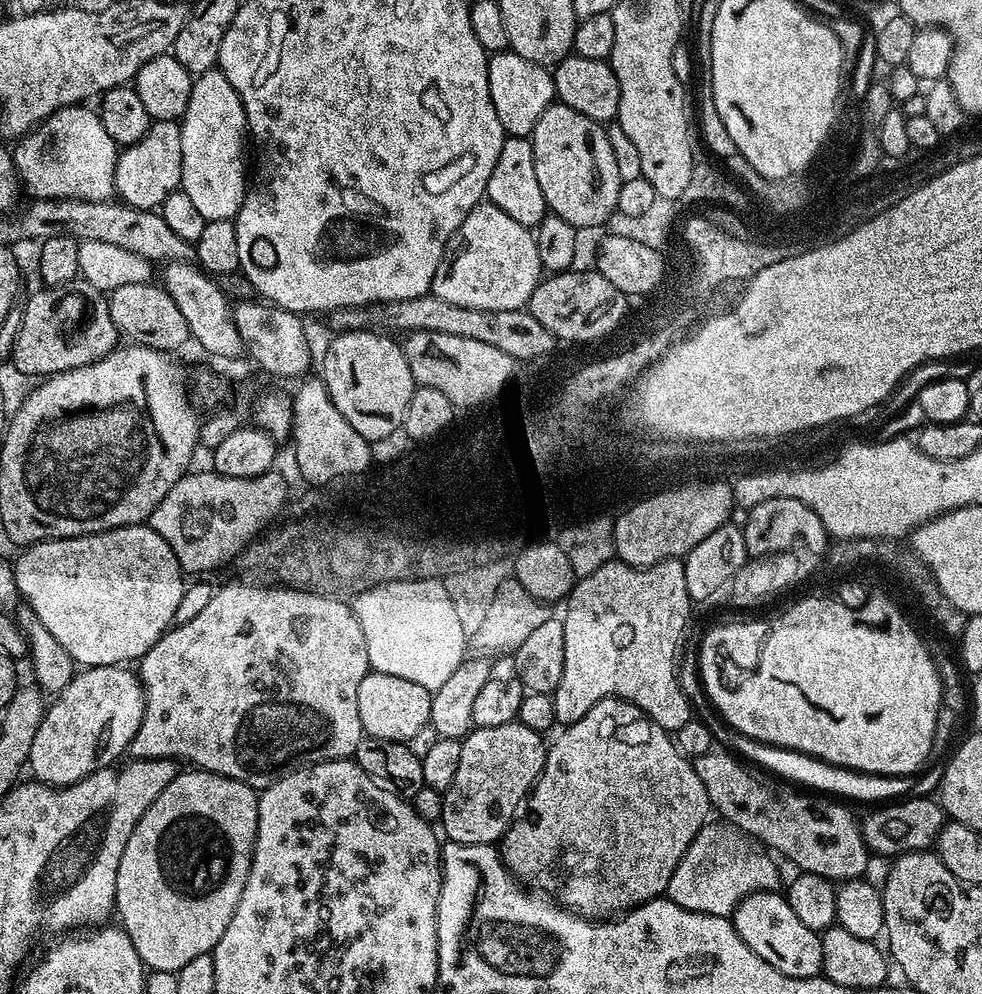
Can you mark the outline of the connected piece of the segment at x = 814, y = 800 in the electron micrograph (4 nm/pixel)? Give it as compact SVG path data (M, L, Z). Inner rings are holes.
M713 750L705 756L695 757L694 763L698 778L702 778L702 782L706 786L709 805L715 811L717 808L725 816L721 817L731 827L743 832L753 841L759 842L765 849L771 850L773 853L781 852L790 863L797 864L797 869L800 872L825 876L827 880L833 882L859 880L867 873L864 871L868 868L870 853L864 841L861 825L843 808L843 803L832 798L821 798L816 794L803 796L803 791L797 790L787 783L777 782L775 779L761 774L755 767L741 762L735 755L732 757L727 754L728 752L724 750Z

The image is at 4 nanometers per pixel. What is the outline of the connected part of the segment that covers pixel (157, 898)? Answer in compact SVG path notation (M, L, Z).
M184 771L168 783L166 790L154 798L150 810L142 814L118 862L114 912L117 917L120 915L119 927L134 942L138 958L152 972L178 973L186 962L207 956L215 948L226 926L230 926L234 910L238 910L242 890L246 890L258 830L257 789L216 772Z

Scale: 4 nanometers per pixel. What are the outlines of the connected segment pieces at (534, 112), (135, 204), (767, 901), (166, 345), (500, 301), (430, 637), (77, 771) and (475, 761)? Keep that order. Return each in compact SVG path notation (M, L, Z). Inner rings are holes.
M505 50L489 55L488 81L490 102L494 102L494 114L498 114L498 122L502 122L504 135L531 137L534 126L538 126L538 118L542 118L545 110L556 100L552 72L545 65L522 58L522 54Z
M153 120L146 134L116 157L115 195L132 208L159 209L161 202L180 188L181 178L182 134L174 120Z
M779 891L755 892L738 905L730 919L736 927L736 932L774 970L782 970L790 978L810 978L821 975L824 963L822 962L821 933L810 930L800 919L794 910L790 910L790 902L787 895Z
M133 282L130 286L118 286L108 296L110 318L114 318L114 326L120 331L121 337L127 338L132 344L141 344L143 348L153 348L159 352L175 353L175 348L180 348L184 343L189 343L188 326L186 318L182 316L178 306L174 306L174 298L159 283Z
M481 202L474 206L474 210L470 210L470 214L466 214L462 226L458 226L458 230L454 230L454 234L448 240L446 250L442 254L442 262L438 262L438 270L434 274L431 295L442 298L446 302L454 302L454 306L470 306L470 310L514 310L515 308L524 308L527 305L541 279L542 269L540 267L538 246L536 245L533 229L522 226L522 222L514 222L514 218L510 218L510 214L505 214L502 210L498 210L498 206Z
M443 579L394 581L374 586L356 594L351 605L358 618L358 626L362 626L362 634L366 637L366 654L371 671L395 674L397 678L406 678L410 682L418 682L418 686L434 690L442 686L442 682L446 682L446 678L450 678L450 674L454 674L454 670L458 670L460 663L466 659L462 625L458 622Z
M111 664L97 668L85 667L77 671L61 692L55 693L56 700L47 705L38 734L34 734L34 746L30 746L27 767L41 784L51 784L54 788L64 788L67 784L78 782L103 768L113 767L121 759L123 752L132 747L134 734L142 724L144 713L144 686L139 675L131 672L131 667Z
M513 722L510 724L507 724L506 726L486 726L485 728L478 728L473 727L471 731L469 731L468 735L464 737L462 741L462 758L458 762L458 771L454 773L454 782L450 782L450 786L444 793L442 793L444 798L444 805L442 806L442 814L440 815L440 819L438 821L439 827L442 829L444 827L444 832L446 835L448 835L447 839L451 841L451 843L454 844L491 844L495 845L497 842L504 839L504 832L507 828L509 828L512 825L512 821L516 819L518 813L521 811L522 805L527 801L528 794L531 792L532 788L536 785L536 779L540 777L540 772L544 768L544 758L546 755L546 740L544 740L545 737L541 735L539 732L535 732L534 730L530 730L526 726L522 726L519 722Z

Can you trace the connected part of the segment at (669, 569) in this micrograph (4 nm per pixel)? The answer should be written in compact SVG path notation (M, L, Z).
M613 558L608 563L598 566L598 570L594 570L594 574L579 577L573 584L572 591L566 597L567 604L568 609L562 612L566 630L566 662L562 666L562 682L558 682L556 691L551 693L557 725L567 726L578 722L578 718L582 718L582 714L586 714L586 710L590 710L590 706L594 706L599 700L605 700L607 696L617 696L619 700L625 700L638 706L653 722L662 726L669 734L676 733L678 726L686 726L686 722L694 719L693 705L686 693L683 692L678 675L678 649L681 647L682 637L686 632L684 627L688 624L688 611L694 608L694 601L688 596L686 590L686 570L683 559L664 560L661 564L655 564L649 568L635 568L622 563L619 558Z

